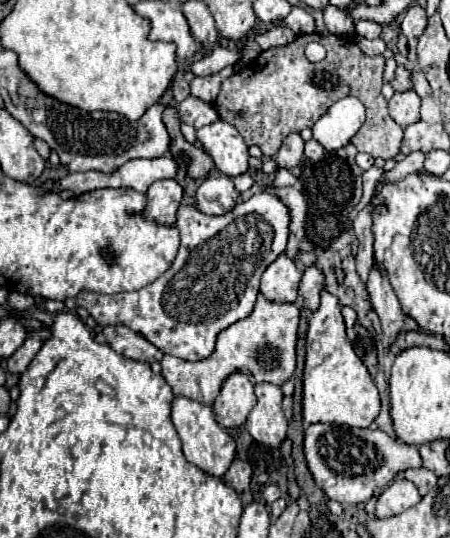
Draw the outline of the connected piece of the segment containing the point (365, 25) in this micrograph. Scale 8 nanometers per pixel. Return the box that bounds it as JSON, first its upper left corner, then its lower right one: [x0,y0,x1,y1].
[356,20,380,38]

